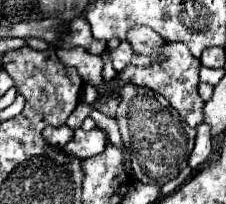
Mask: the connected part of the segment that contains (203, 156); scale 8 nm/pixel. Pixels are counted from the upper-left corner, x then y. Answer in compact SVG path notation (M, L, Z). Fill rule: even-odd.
M200 124L198 128L198 136L196 136L196 146L194 152L188 158L188 165L192 169L197 169L200 164L204 164L210 156L210 126L208 124Z

